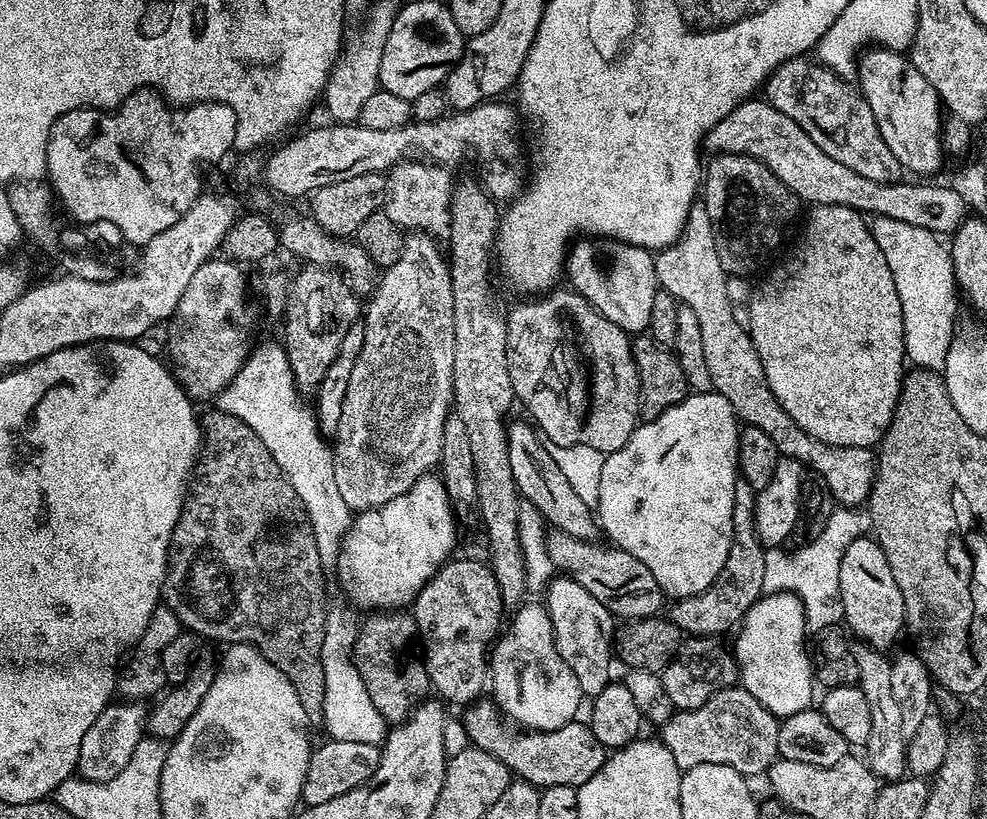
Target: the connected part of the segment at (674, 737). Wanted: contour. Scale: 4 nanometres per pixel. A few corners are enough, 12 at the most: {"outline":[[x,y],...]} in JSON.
{"outline":[[741,686],[658,736],[681,770],[730,766],[746,778],[778,759],[780,720]]}

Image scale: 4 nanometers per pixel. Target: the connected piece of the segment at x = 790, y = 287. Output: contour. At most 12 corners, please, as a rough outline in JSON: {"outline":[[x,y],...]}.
{"outline":[[807,209],[746,305],[782,410],[879,445],[906,375],[869,221]]}

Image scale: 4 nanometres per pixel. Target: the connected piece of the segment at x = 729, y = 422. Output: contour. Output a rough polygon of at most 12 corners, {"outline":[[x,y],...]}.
{"outline":[[689,394],[604,457],[598,524],[665,597],[730,552],[740,429]]}

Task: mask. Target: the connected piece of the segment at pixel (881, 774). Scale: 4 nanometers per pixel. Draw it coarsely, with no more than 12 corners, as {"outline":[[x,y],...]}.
{"outline":[[852,649],[870,704],[866,763],[877,781],[905,775],[906,739],[890,687],[891,661]]}

